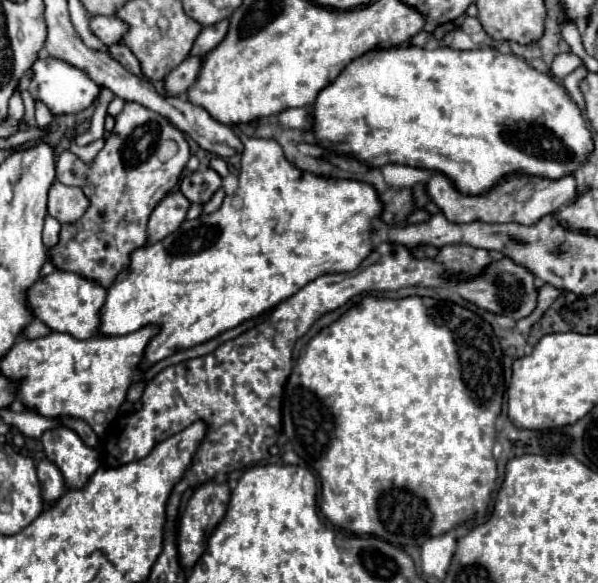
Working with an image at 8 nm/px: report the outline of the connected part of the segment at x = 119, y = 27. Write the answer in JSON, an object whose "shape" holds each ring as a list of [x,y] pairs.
{"shape":[[[93,17],[91,23],[89,23],[93,35],[97,35],[105,45],[113,45],[113,43],[119,43],[121,37],[125,35],[127,27],[123,21],[119,21],[117,17]]]}

